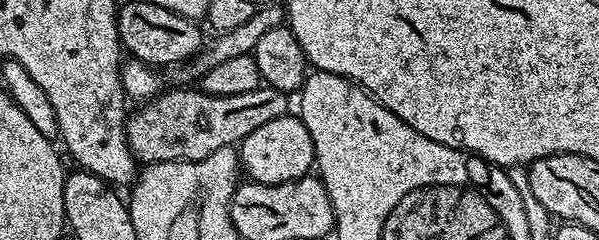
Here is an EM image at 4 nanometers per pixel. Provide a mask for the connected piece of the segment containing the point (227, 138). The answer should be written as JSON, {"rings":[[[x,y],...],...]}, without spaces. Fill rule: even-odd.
{"rings":[[[171,87],[158,97],[140,104],[139,109],[128,116],[127,142],[132,155],[143,163],[156,161],[203,161],[213,151],[238,146],[257,127],[269,123],[269,119],[288,116],[288,94],[270,87],[245,91],[245,95],[214,97],[192,87]]]}

